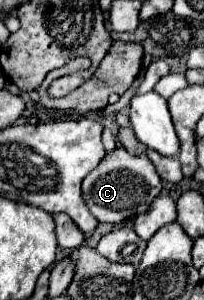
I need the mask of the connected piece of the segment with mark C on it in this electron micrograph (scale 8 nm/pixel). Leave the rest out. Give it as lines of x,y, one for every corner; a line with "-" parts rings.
123,147
107,153
93,173
83,181
83,201
101,223
121,223
145,213
161,191
161,177
147,155
131,155

